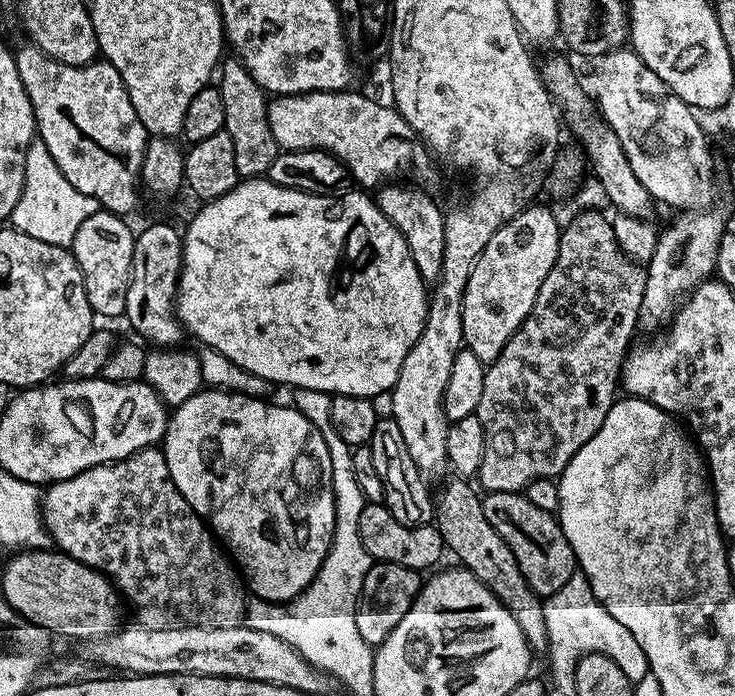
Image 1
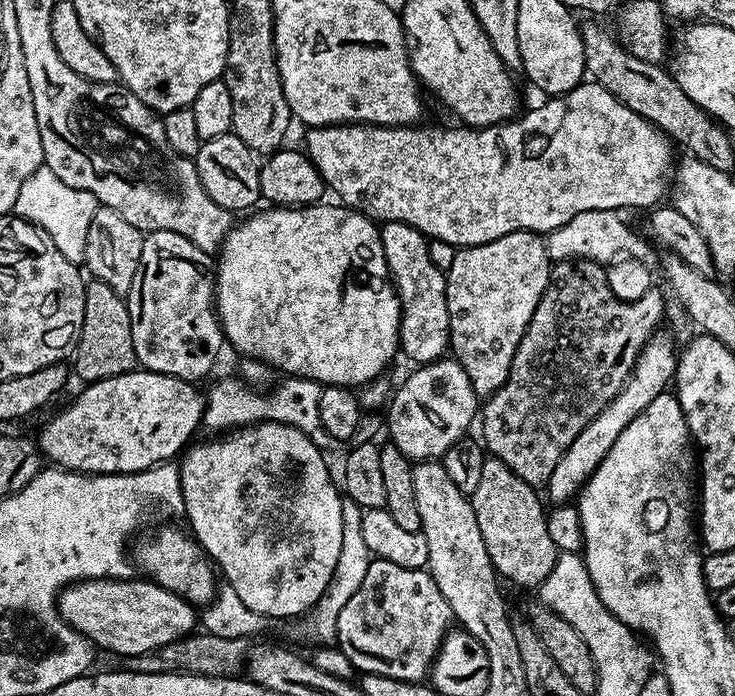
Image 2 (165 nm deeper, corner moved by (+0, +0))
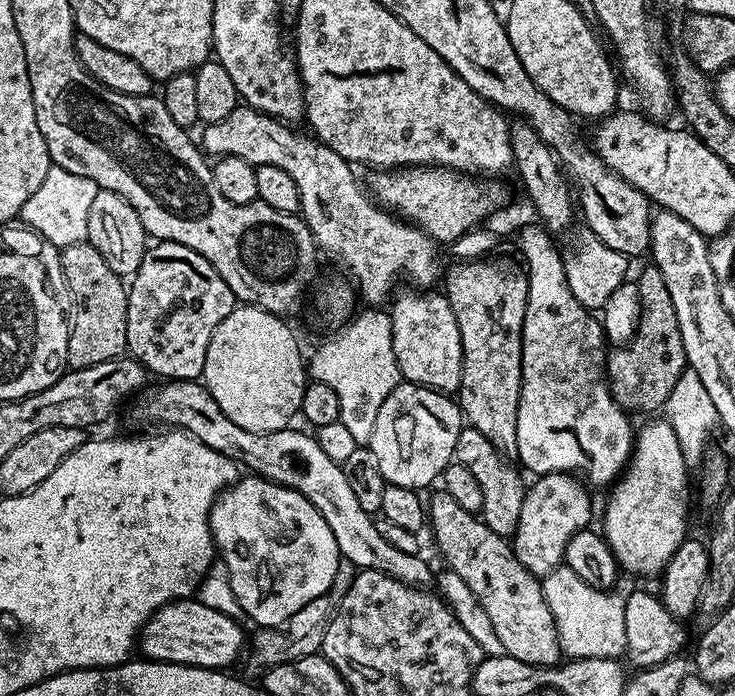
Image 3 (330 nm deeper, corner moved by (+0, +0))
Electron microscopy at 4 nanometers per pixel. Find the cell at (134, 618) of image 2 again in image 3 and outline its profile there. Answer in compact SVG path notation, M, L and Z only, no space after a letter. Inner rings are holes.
M195 598L187 600L172 600L162 606L140 629L138 648L147 659L159 660L162 664L189 664L191 668L227 669L240 656L240 651L246 648L246 632L240 629L241 621L235 616L227 616L218 610L210 610L210 606L202 606Z

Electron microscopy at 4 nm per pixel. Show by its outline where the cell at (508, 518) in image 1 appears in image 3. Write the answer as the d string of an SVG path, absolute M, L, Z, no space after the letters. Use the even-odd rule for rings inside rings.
M465 426L458 434L454 460L455 463L466 466L466 470L474 474L478 486L482 486L484 524L490 526L494 534L505 538L511 537L518 526L518 514L522 514L522 498L526 487L526 480L516 473L517 465L501 456L500 451L490 442L490 438L486 438L486 434L471 426Z

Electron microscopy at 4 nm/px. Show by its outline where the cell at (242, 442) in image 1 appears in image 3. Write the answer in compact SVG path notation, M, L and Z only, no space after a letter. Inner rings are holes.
M244 474L236 483L217 496L210 510L210 530L219 559L228 571L228 585L238 598L241 613L260 628L278 628L287 622L306 602L314 602L330 590L334 574L342 559L334 533L322 514L298 490L265 480L255 474Z

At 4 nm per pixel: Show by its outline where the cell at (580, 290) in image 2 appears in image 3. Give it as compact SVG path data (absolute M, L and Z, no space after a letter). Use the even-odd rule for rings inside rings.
M648 266L642 279L642 307L636 335L626 346L613 347L606 356L606 376L610 381L612 396L629 414L659 413L685 367L682 334L679 333L674 303L670 300L662 274L655 266Z

